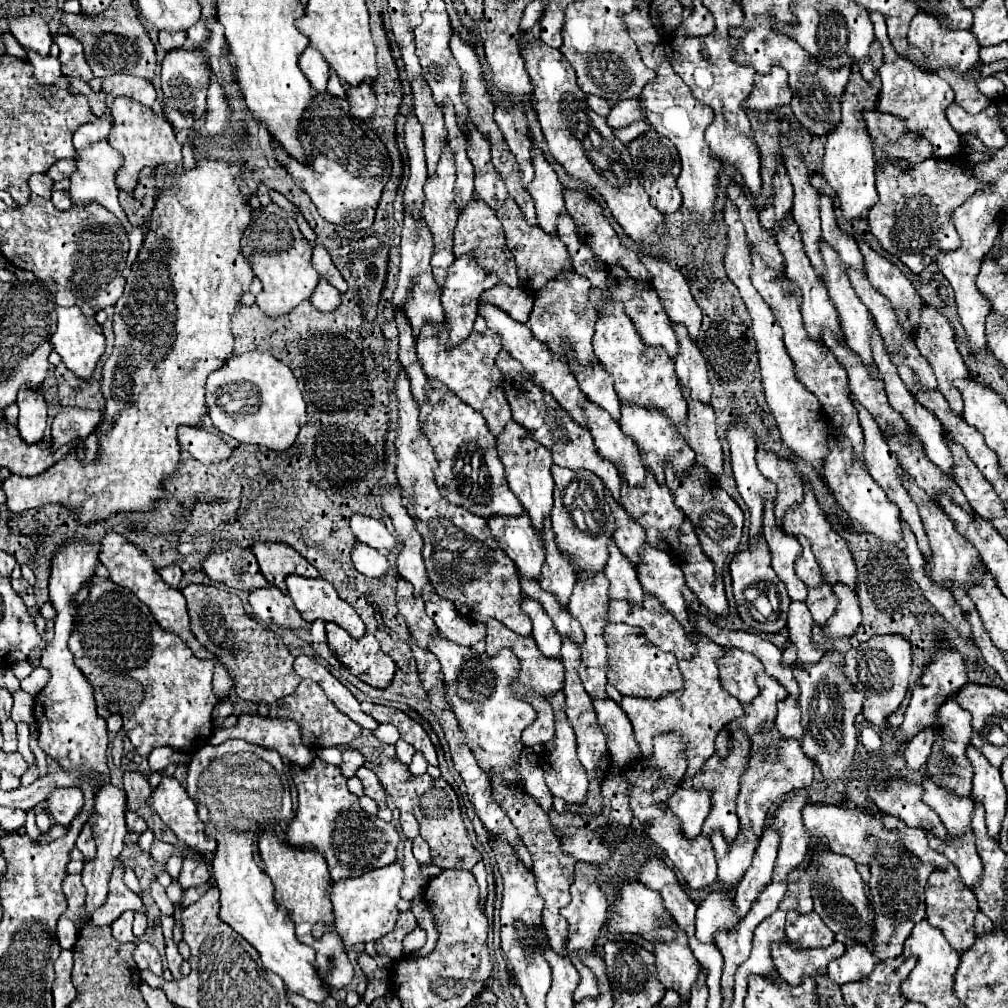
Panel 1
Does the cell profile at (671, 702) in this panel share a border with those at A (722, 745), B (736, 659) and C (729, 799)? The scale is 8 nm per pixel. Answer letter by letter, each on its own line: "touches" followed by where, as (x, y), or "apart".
A: touches (715, 739)
B: touches (720, 682)
C: touches (701, 767)

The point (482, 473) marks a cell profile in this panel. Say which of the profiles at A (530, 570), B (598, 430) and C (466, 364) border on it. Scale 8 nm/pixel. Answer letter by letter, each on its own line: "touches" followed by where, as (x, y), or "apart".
A: touches (505, 514)
B: apart
C: touches (465, 403)

